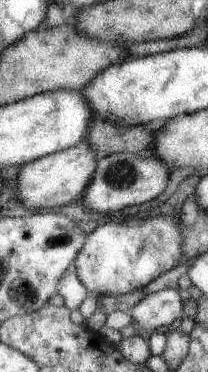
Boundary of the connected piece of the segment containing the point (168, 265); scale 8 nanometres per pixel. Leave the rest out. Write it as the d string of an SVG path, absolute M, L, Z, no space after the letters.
M169 215L151 217L145 220L135 219L135 221L127 219L127 221L115 221L115 223L107 221L101 227L96 227L88 233L86 244L79 252L78 259L74 261L73 266L76 267L77 275L93 296L126 294L143 288L151 280L175 267L177 258L181 253L181 240L178 215L174 218Z

